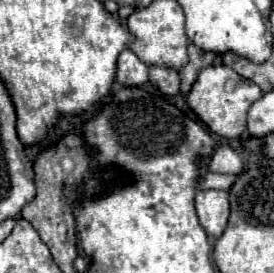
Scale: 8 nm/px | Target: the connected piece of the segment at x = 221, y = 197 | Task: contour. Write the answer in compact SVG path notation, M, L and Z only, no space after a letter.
M197 190L195 208L203 230L219 238L229 218L229 194L225 190Z

